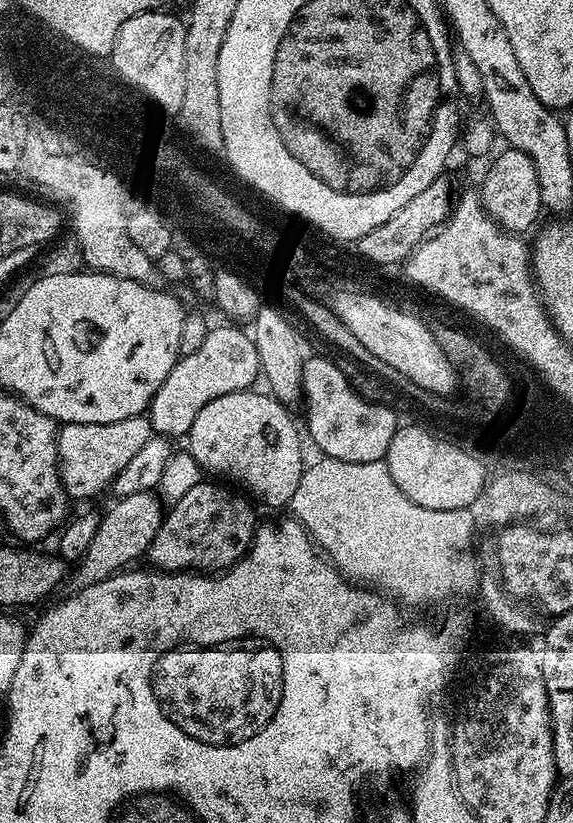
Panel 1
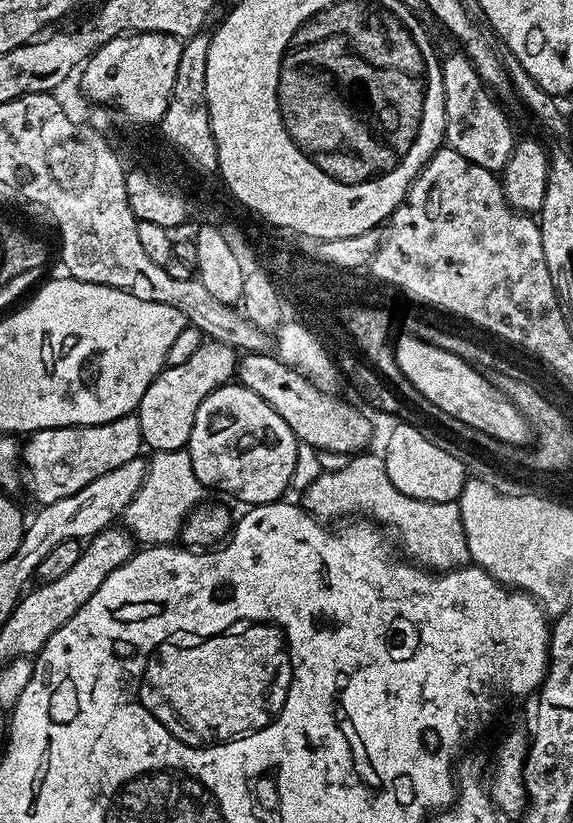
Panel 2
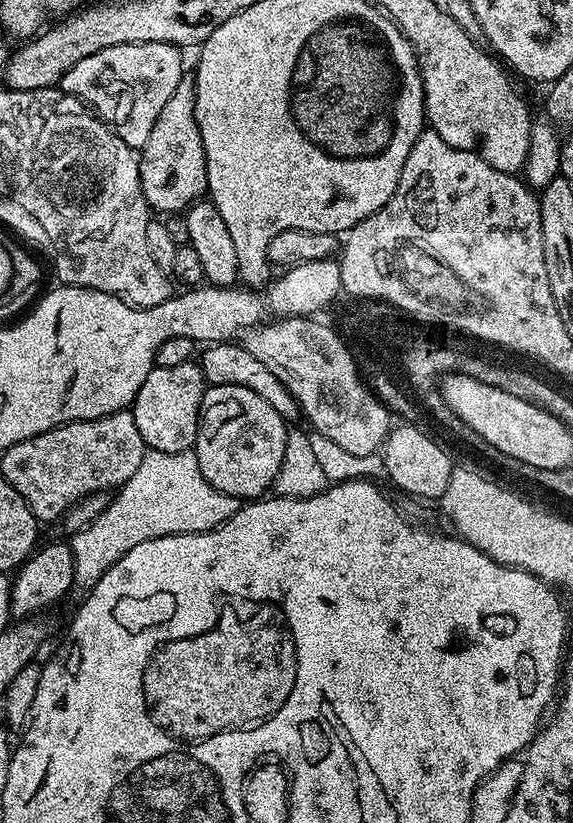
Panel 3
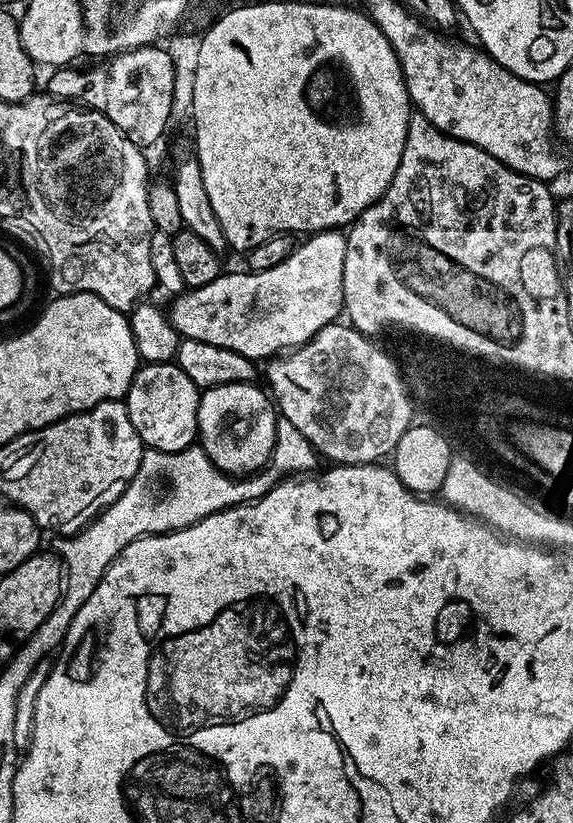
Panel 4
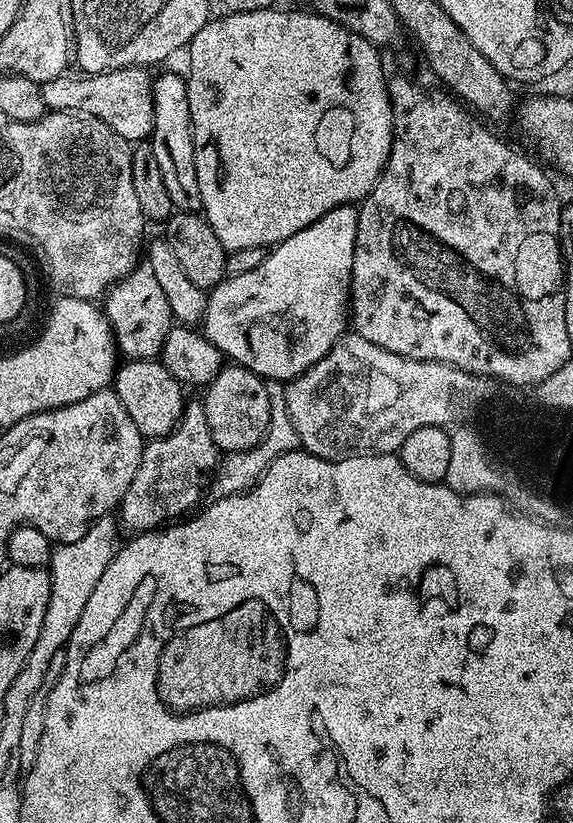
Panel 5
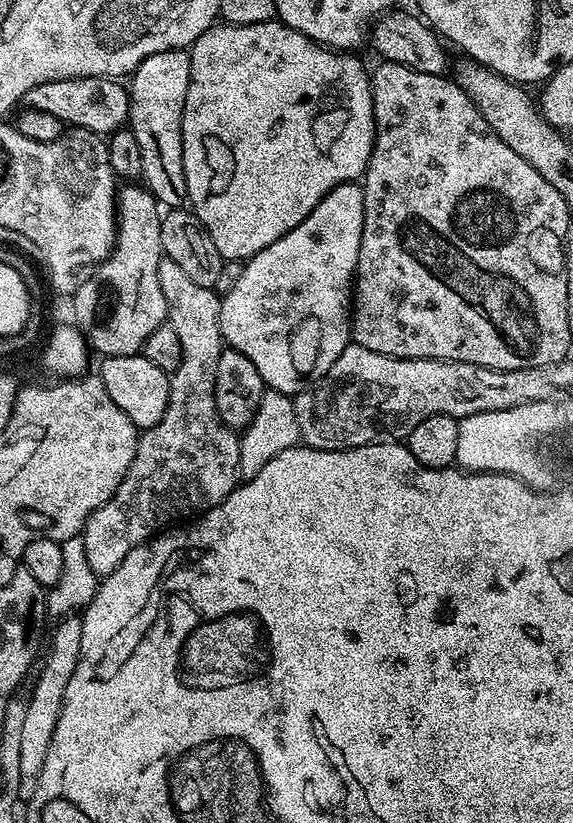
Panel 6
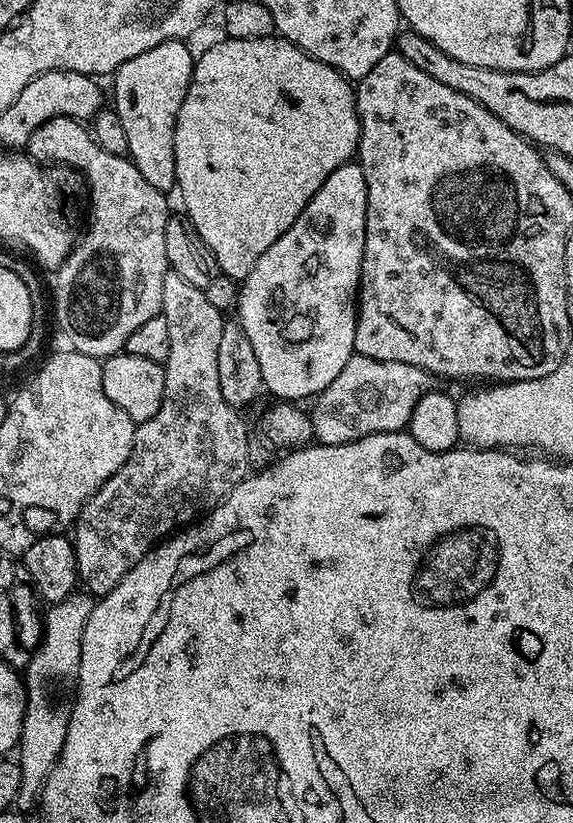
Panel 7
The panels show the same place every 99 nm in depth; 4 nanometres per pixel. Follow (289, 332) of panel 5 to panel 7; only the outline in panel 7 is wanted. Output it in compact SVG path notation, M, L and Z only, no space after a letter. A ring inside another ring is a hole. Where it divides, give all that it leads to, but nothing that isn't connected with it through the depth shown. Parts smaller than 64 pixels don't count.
M349 162L338 166L338 170L334 170L334 174L330 174L330 178L326 178L326 182L322 182L318 194L314 194L314 198L310 198L306 210L302 210L302 214L298 214L294 226L290 226L290 230L286 230L286 234L282 234L282 238L278 238L278 242L274 242L274 246L270 246L270 250L266 250L266 254L262 254L262 258L258 258L258 262L254 262L254 270L250 270L248 277L239 285L234 309L235 319L242 326L246 338L250 338L250 346L254 346L254 355L258 357L258 366L262 370L262 382L265 389L269 393L272 391L276 398L281 401L304 402L304 399L307 401L309 398L319 396L322 390L326 390L326 386L330 386L330 382L334 382L334 378L338 378L342 366L346 366L346 362L350 362L350 358L356 352L354 346L356 309L360 291L362 254L365 246L366 174L364 173L364 167L359 162Z

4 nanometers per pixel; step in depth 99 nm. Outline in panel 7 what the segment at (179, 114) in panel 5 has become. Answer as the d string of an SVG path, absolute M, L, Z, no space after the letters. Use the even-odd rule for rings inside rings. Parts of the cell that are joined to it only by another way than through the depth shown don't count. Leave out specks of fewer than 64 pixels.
M167 40L146 50L146 54L138 54L138 58L130 58L130 62L116 69L116 81L112 84L112 92L116 95L114 111L122 118L126 130L127 157L138 166L138 174L142 174L150 186L165 194L176 188L176 115L192 81L194 52L186 45L184 40Z

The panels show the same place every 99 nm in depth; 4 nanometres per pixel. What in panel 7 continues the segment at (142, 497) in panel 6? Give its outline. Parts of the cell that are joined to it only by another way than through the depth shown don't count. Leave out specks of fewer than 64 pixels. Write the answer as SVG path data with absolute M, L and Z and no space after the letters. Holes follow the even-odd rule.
M170 270L166 282L162 282L160 315L166 318L170 330L170 354L162 365L162 406L158 406L154 418L136 425L130 458L126 458L118 474L111 476L84 503L74 525L76 575L79 583L96 598L110 594L129 570L165 538L215 510L250 472L248 428L238 409L222 398L222 386L218 383L218 345L224 333L225 313L210 303L203 288L193 286L182 274Z

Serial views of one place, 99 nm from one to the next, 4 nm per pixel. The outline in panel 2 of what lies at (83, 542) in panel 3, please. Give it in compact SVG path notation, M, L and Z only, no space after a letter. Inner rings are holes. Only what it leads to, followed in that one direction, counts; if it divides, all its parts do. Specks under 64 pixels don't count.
M182 448L152 452L148 473L130 506L122 517L123 527L132 534L133 541L144 546L168 546L181 535L184 520L205 499L206 489L194 474L194 462Z

